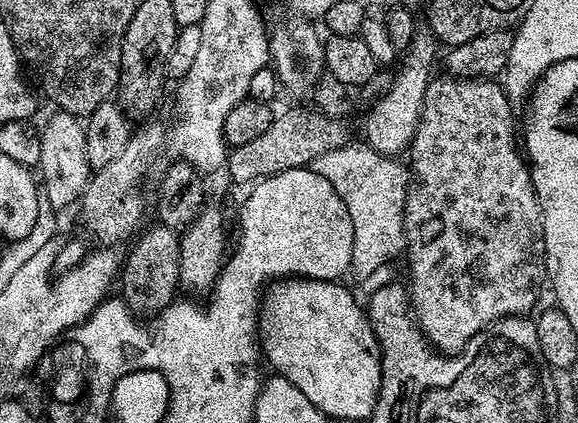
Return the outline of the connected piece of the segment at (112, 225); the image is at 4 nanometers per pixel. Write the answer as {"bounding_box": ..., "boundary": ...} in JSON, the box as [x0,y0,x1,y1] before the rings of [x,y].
{"bounding_box":[78,122,166,248],"boundary":[[[152,122],[149,126],[142,127],[140,131],[137,129],[133,133],[122,156],[118,156],[118,160],[106,164],[106,168],[95,171],[88,179],[88,187],[80,195],[78,207],[80,206],[80,222],[96,244],[110,248],[116,244],[114,242],[120,242],[128,237],[131,239],[137,233],[144,206],[140,185],[148,174],[148,165],[155,160],[156,153],[159,150],[163,151],[165,146],[166,126],[160,122]]]}

